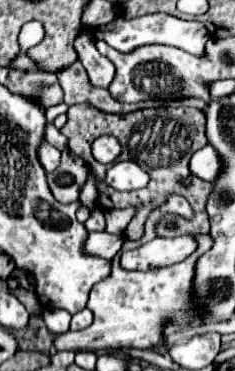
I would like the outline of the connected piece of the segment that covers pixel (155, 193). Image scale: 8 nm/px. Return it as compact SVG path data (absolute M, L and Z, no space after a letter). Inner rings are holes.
M75 105L67 111L67 115L69 115L69 121L61 129L61 133L67 137L69 149L75 155L81 155L89 163L91 173L97 177L97 191L99 191L99 197L101 197L101 209L107 211L109 205L113 205L113 209L135 207L135 215L123 231L123 235L127 239L135 241L143 235L143 223L145 223L149 211L153 207L157 207L165 199L165 195L169 195L169 193L183 195L193 207L193 219L189 221L189 235L209 233L209 219L207 219L205 203L207 203L207 197L209 197L213 185L207 183L207 181L195 179L195 177L191 179L189 185L183 185L183 179L189 177L191 155L197 149L201 149L203 145L207 145L205 115L203 115L201 109L197 109L197 107L191 107L191 109L169 107L169 113L157 113L157 107L151 107L151 109L141 109L141 111L135 111L135 113L127 113L127 115L109 115L109 113L97 111L95 107ZM101 135L113 135L123 147L123 157L121 159L133 159L141 169L145 169L149 173L151 179L149 179L149 185L145 189L121 193L121 191L115 191L113 187L109 187L105 183L105 175L103 175L99 163L91 155L91 143Z

